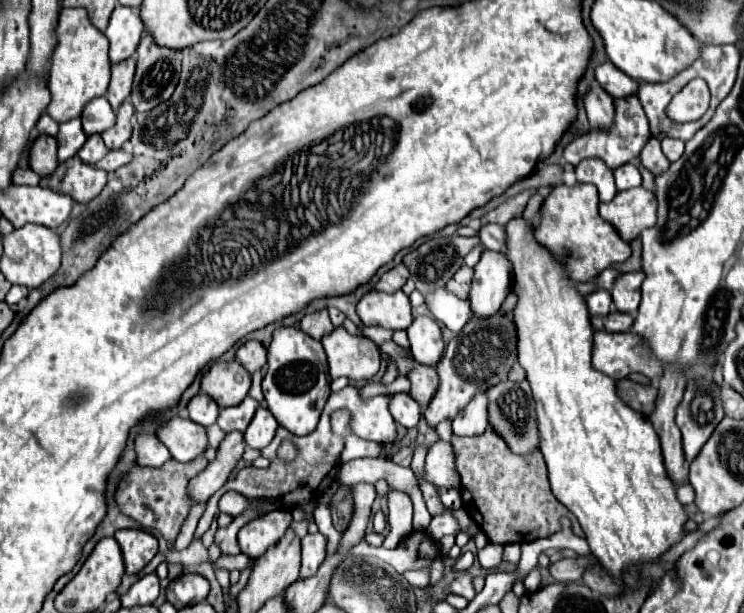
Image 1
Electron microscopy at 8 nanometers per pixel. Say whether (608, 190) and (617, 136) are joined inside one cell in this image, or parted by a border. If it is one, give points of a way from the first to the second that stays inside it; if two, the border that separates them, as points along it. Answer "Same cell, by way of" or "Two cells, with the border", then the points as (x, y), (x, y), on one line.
Two cells, with the border (575, 166), (584, 159), (599, 157), (603, 162), (606, 162), (610, 169), (614, 170)

